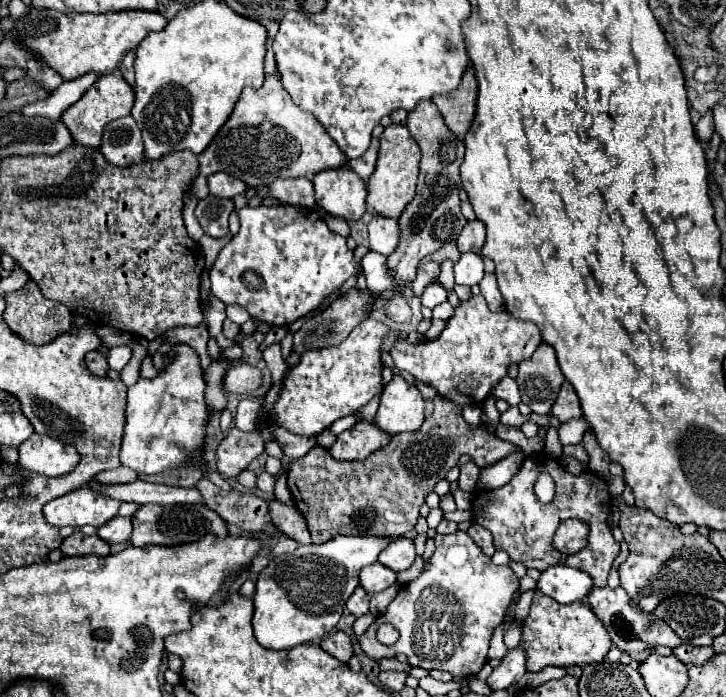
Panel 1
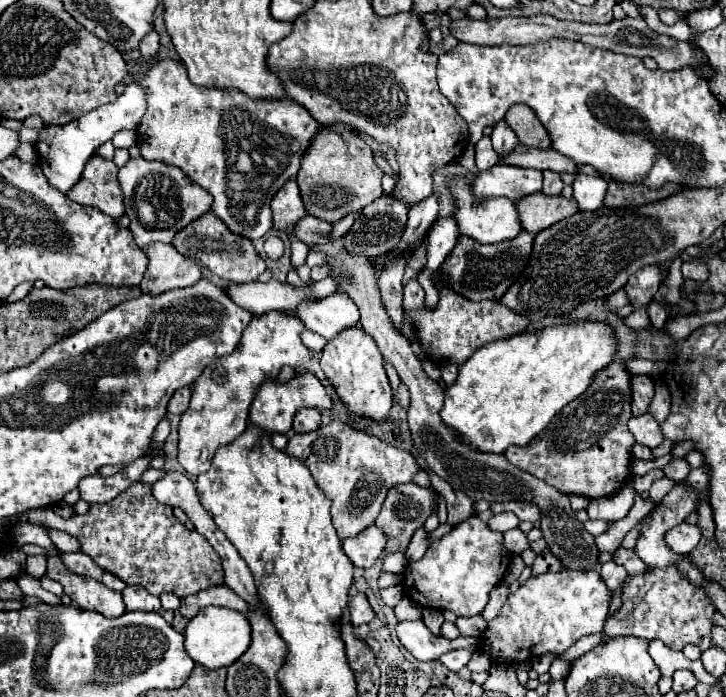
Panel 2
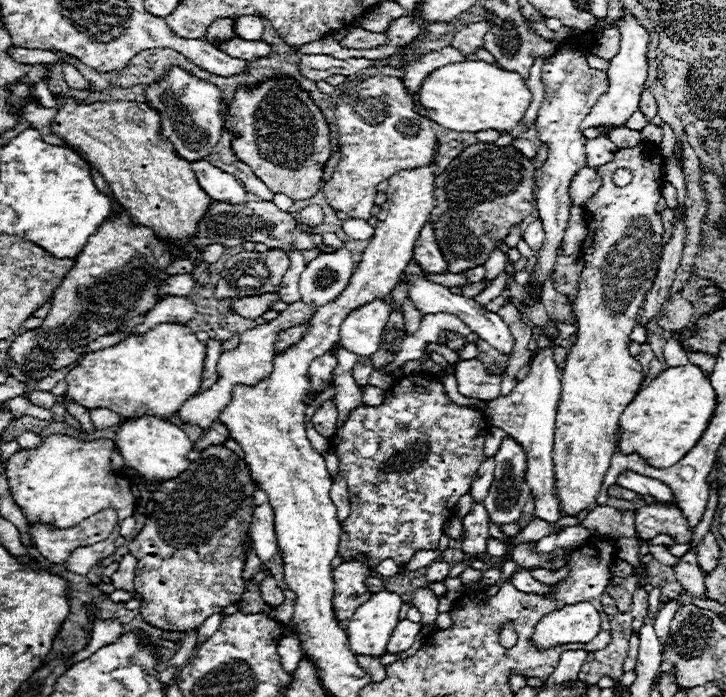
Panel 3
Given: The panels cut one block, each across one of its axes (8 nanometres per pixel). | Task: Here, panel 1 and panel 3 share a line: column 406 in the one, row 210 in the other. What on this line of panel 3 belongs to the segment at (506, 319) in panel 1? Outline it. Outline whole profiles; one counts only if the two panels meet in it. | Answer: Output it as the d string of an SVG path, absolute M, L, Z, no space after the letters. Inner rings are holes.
M374 76L374 78L362 80L358 86L342 94L342 102L336 106L336 126L340 134L338 142L342 146L342 160L332 180L322 188L322 194L334 210L342 210L350 218L368 220L372 216L374 196L378 192L376 186L400 170L412 170L412 168L422 168L422 166L432 164L434 154L438 150L436 146L438 138L434 130L430 128L430 120L414 112L412 96L402 86L402 80L392 78L392 76Z

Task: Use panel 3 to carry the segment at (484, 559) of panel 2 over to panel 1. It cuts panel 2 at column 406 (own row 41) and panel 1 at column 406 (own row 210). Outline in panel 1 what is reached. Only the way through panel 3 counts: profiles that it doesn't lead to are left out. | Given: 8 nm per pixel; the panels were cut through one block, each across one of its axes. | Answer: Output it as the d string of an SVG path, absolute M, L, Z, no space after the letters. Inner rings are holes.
M396 538L380 552L378 562L392 568L394 572L400 572L400 570L408 570L414 564L414 558L416 558L414 542L408 538Z

